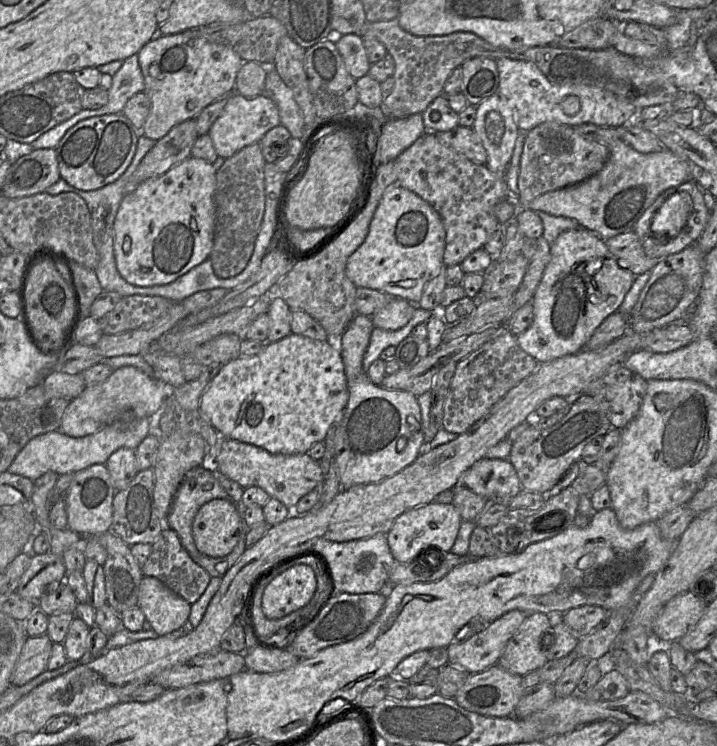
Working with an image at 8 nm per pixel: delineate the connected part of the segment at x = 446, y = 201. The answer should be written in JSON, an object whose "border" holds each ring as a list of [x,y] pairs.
{"border":[[[425,129],[424,134],[395,159],[396,183],[422,198],[440,215],[446,233],[443,265],[448,267],[461,264],[471,253],[484,247],[492,234],[503,225],[497,220],[494,209],[499,202],[509,199],[510,193],[505,175],[490,171],[486,165],[471,162],[439,142],[435,133]]]}

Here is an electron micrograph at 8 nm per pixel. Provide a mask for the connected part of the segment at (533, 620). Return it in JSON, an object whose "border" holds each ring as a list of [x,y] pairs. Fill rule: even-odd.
{"border":[[[541,612],[529,613],[508,641],[498,665],[519,676],[540,669],[548,662],[546,653],[542,650],[541,637],[549,633],[549,646],[552,644],[553,624],[552,616]]]}

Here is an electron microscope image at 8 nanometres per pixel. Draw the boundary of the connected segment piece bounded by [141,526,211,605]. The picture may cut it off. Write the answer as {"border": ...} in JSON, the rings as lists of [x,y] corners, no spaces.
{"border":[[[164,526],[159,537],[151,546],[151,554],[144,565],[141,566],[143,575],[157,578],[189,604],[195,603],[210,582],[211,576],[209,573],[190,557],[182,546],[177,533],[170,527]]]}

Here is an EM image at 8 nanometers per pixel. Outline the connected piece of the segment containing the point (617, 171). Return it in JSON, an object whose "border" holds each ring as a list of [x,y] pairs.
{"border":[[[618,139],[609,145],[610,155],[604,167],[587,180],[544,193],[529,209],[575,219],[602,240],[632,230],[644,211],[665,190],[692,180],[688,164],[670,150],[641,153]]]}

